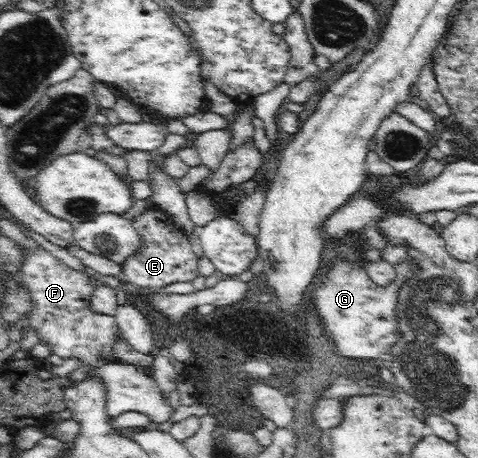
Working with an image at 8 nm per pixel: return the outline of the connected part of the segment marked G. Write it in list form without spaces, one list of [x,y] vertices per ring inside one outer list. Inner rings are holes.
[[[337,259],[327,275],[317,275],[313,289],[315,311],[321,315],[323,325],[331,335],[331,341],[335,341],[333,345],[339,355],[353,359],[379,359],[381,355],[389,353],[393,343],[401,339],[401,333],[395,329],[398,317],[395,311],[399,307],[401,283],[407,282],[413,271],[414,263],[406,259],[396,267],[396,280],[387,287],[380,287],[371,279],[365,279],[365,271],[361,267],[351,267],[347,261]]]

